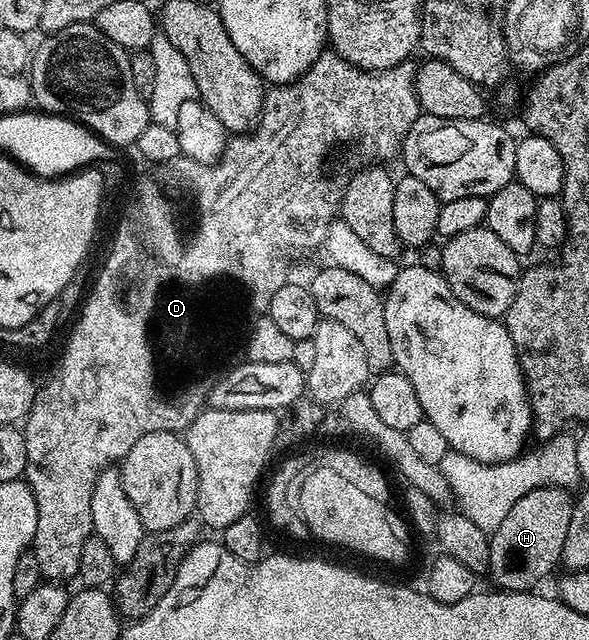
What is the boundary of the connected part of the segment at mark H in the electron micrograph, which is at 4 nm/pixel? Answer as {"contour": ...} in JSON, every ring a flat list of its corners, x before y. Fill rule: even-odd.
{"contour":[[542,487,525,493,513,509,509,509,505,521,490,532,491,567,489,579,500,592,529,591,556,566,560,566,565,549,565,533,569,533,569,517,573,495,565,487]]}

